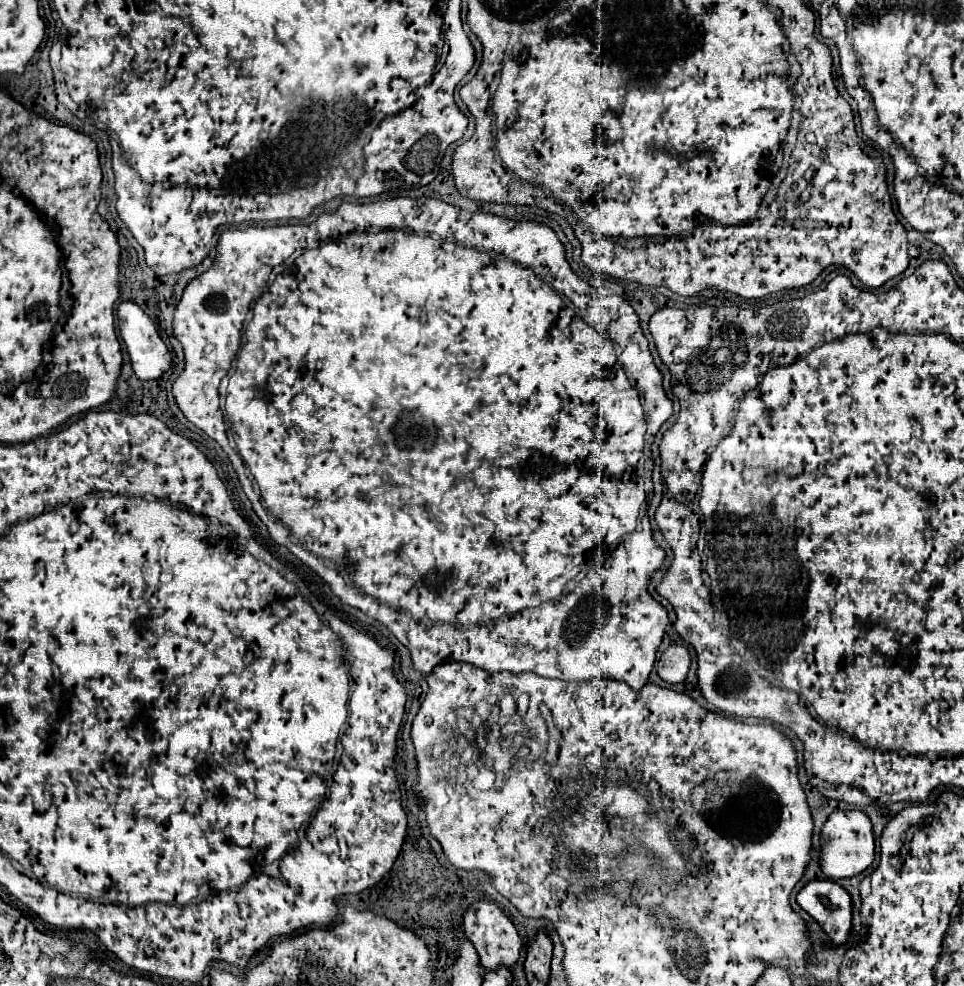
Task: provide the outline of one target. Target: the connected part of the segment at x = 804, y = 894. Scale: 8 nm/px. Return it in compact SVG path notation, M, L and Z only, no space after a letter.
M814 879L806 883L798 897L798 905L820 923L834 945L842 945L852 927L850 895L830 879Z

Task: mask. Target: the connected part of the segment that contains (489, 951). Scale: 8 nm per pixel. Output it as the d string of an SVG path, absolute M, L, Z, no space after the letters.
M488 899L474 901L466 913L464 913L464 929L466 937L474 943L478 955L480 955L480 965L484 969L496 969L500 965L504 967L514 967L518 961L518 955L522 951L522 939L516 933L516 927L512 921L500 911L500 907Z

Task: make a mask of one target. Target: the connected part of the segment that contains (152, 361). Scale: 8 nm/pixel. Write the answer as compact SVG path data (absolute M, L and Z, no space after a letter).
M122 301L118 305L118 327L120 327L120 337L124 339L124 343L128 347L128 355L132 359L132 367L134 367L134 373L138 375L138 379L142 379L142 381L158 379L170 369L172 357L168 353L168 347L160 339L150 317L134 301Z

